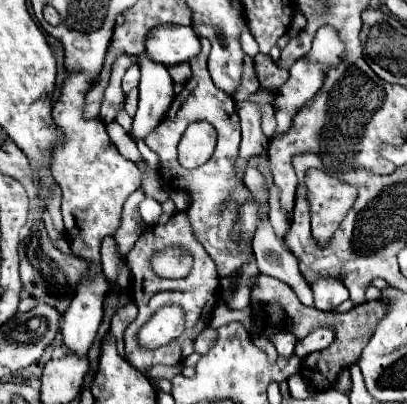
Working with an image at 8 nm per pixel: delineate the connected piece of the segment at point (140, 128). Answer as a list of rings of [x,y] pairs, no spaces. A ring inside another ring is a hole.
[[[141,55],[139,107],[131,125],[135,139],[145,139],[163,121],[173,97],[173,79],[167,67]]]

